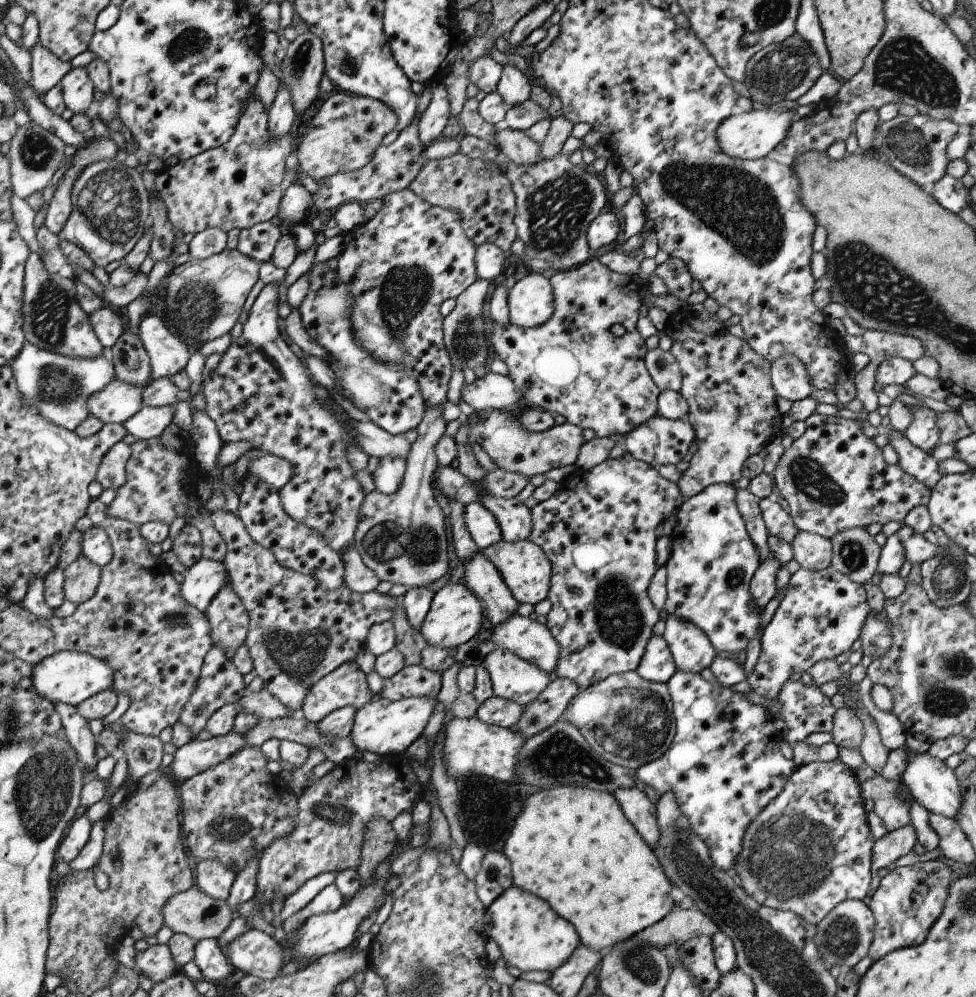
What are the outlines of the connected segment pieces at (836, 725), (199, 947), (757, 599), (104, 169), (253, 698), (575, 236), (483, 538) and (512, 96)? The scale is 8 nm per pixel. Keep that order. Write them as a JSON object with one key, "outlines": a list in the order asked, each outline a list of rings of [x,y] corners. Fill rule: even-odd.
{"outlines":[[[[848,707],[837,709],[833,716],[833,727],[830,732],[833,743],[839,748],[858,751],[865,738],[863,722]]],[[[202,939],[196,942],[194,962],[200,968],[203,978],[224,980],[234,969],[227,961],[219,942],[216,939]]],[[[770,556],[756,569],[751,578],[749,591],[752,602],[762,610],[776,594],[776,572],[780,567],[780,562]]],[[[98,161],[85,168],[73,186],[72,212],[64,228],[57,234],[62,241],[68,241],[79,246],[93,260],[96,266],[105,267],[114,260],[124,261],[125,256],[136,246],[145,234],[148,220],[149,192],[142,181],[142,175],[137,169],[112,161]]],[[[263,688],[258,694],[253,694],[247,690],[245,695],[237,702],[240,711],[251,712],[260,720],[267,721],[288,718],[302,718],[305,714],[302,709],[298,711],[290,710],[285,704],[280,702],[268,689]]],[[[462,134],[459,151],[472,158],[482,159],[490,163],[496,163],[509,178],[511,187],[515,192],[517,211],[515,212],[514,224],[517,228],[517,238],[526,245],[526,252],[529,258],[544,259],[552,267],[548,274],[556,271],[565,271],[583,265],[590,256],[590,248],[587,243],[587,228],[589,224],[600,214],[600,210],[610,200],[606,189],[604,178],[596,174],[585,165],[574,165],[570,163],[569,156],[558,153],[551,159],[542,158],[537,163],[527,166],[515,165],[509,158],[489,140],[478,138],[474,135]]],[[[474,501],[465,505],[463,517],[467,531],[479,546],[480,551],[502,539],[502,533],[494,515],[480,502]]],[[[502,65],[503,73],[497,84],[497,93],[504,99],[508,108],[521,105],[530,99],[531,80],[518,69],[511,65]]]]}

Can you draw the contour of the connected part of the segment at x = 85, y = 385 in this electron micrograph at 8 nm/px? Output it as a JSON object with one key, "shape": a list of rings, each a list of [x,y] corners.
{"shape":[[[27,343],[11,364],[16,387],[29,405],[39,408],[40,414],[58,426],[74,431],[90,414],[88,398],[106,388],[115,376],[115,366],[109,356],[95,359],[72,359]]]}

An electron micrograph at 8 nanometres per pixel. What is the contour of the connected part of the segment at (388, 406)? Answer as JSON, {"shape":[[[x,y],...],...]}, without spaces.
{"shape":[[[322,263],[312,266],[308,273],[310,288],[299,309],[301,319],[311,339],[330,354],[330,366],[342,385],[342,395],[355,403],[356,408],[366,412],[368,419],[375,422],[376,426],[390,434],[402,435],[417,428],[426,411],[419,382],[396,364],[378,362],[369,351],[359,346],[352,328],[354,296],[336,272]]]}

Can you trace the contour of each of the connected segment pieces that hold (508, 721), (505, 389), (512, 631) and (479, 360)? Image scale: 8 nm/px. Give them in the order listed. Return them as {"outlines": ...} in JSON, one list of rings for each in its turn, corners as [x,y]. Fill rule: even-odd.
{"outlines":[[[[492,696],[479,705],[475,714],[484,724],[514,728],[523,713],[523,706],[506,700],[504,697]]],[[[492,371],[487,372],[484,376],[476,377],[471,384],[465,384],[461,390],[461,398],[476,411],[483,411],[484,409],[510,411],[523,406],[521,390],[518,390],[506,375],[500,375]]],[[[516,614],[495,626],[493,641],[548,674],[556,668],[560,645],[548,627],[536,620]]],[[[478,278],[462,294],[456,298],[456,307],[443,320],[443,341],[448,346],[448,354],[451,358],[453,368],[476,368],[484,365],[488,358],[490,346],[487,336],[484,335],[484,318],[482,317],[482,306],[484,300],[490,294],[490,283],[488,279]]]]}

